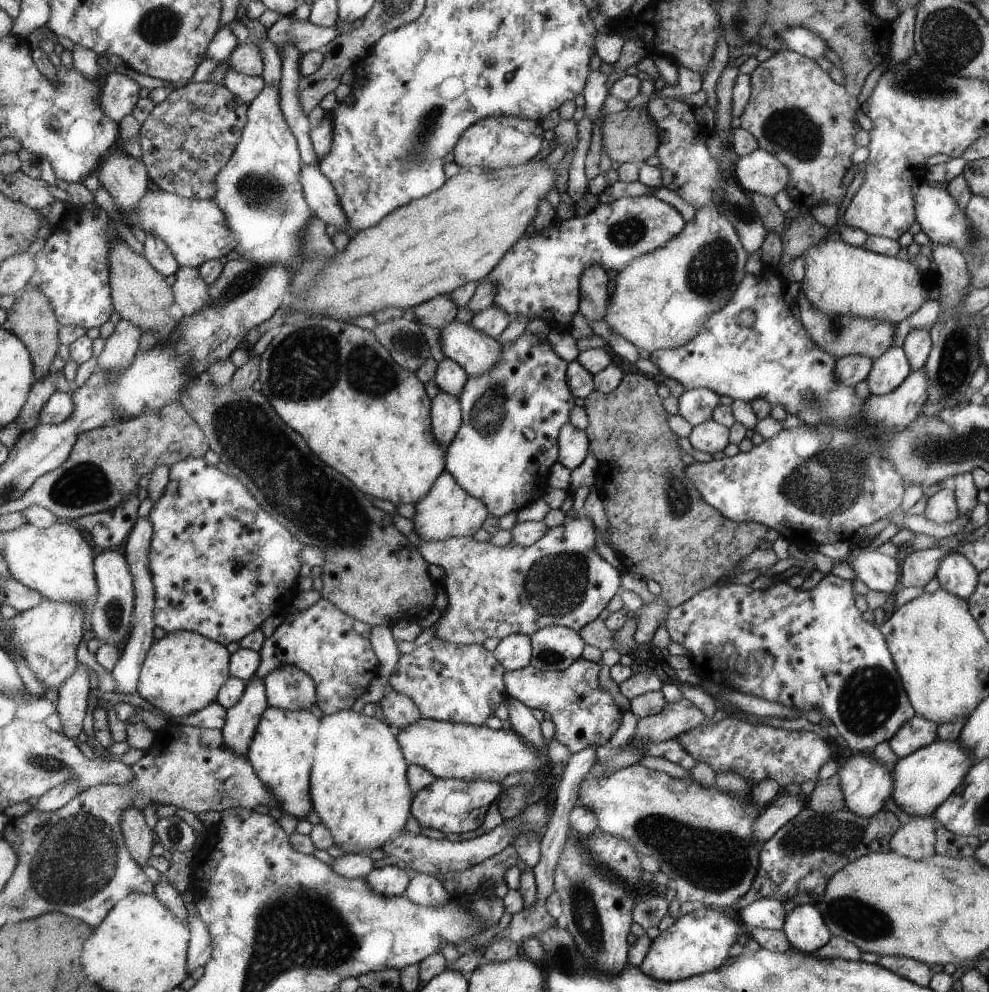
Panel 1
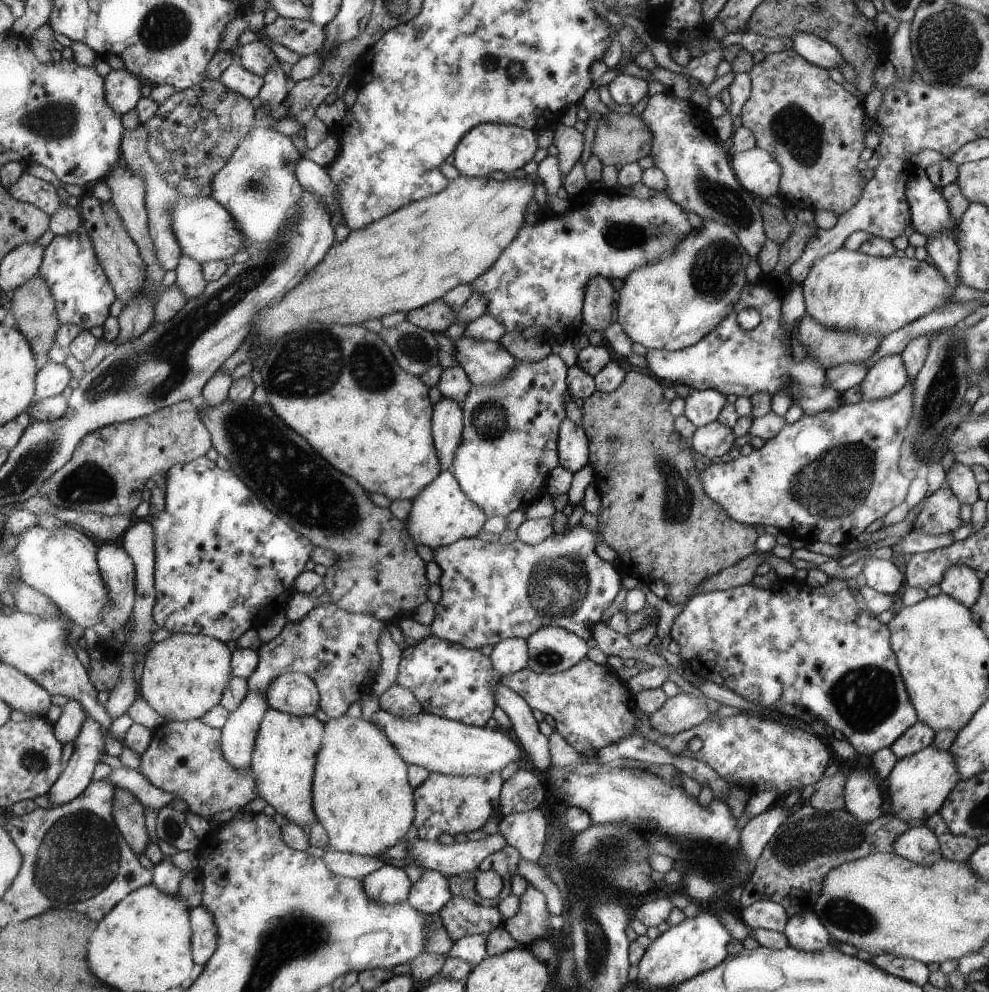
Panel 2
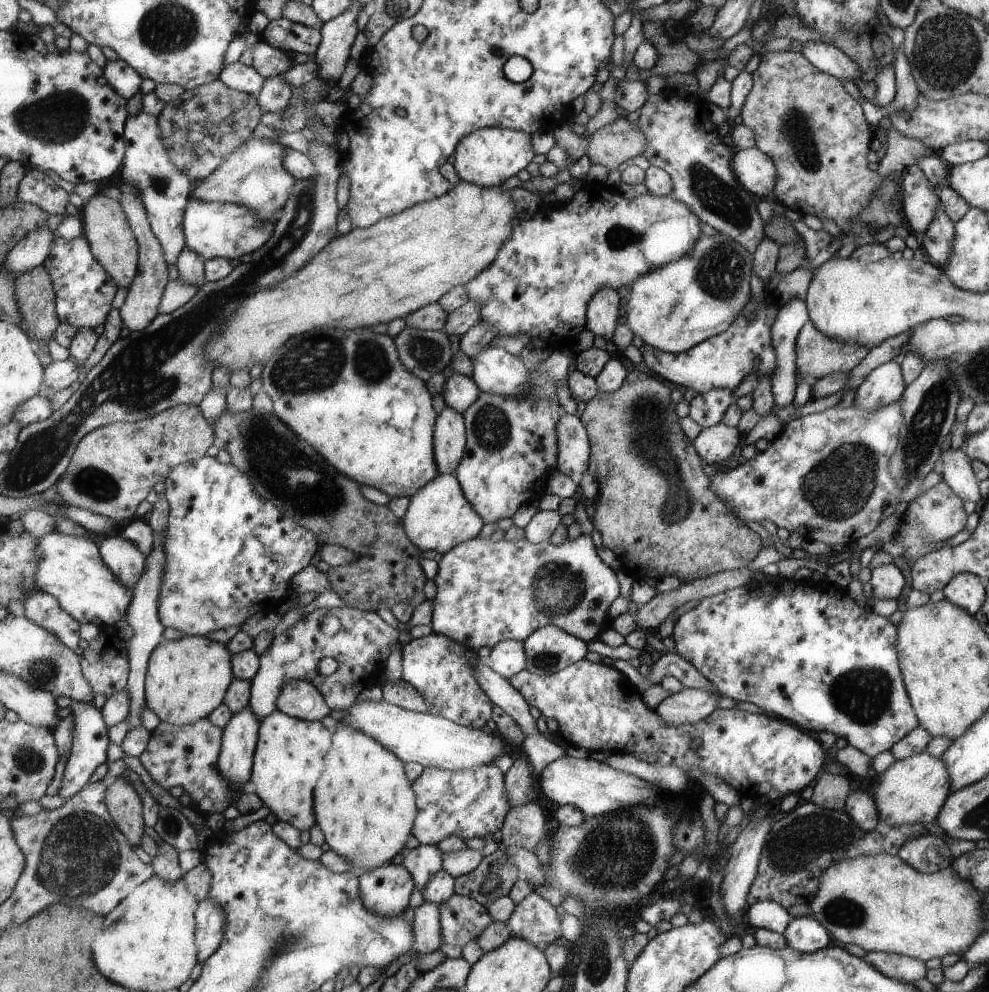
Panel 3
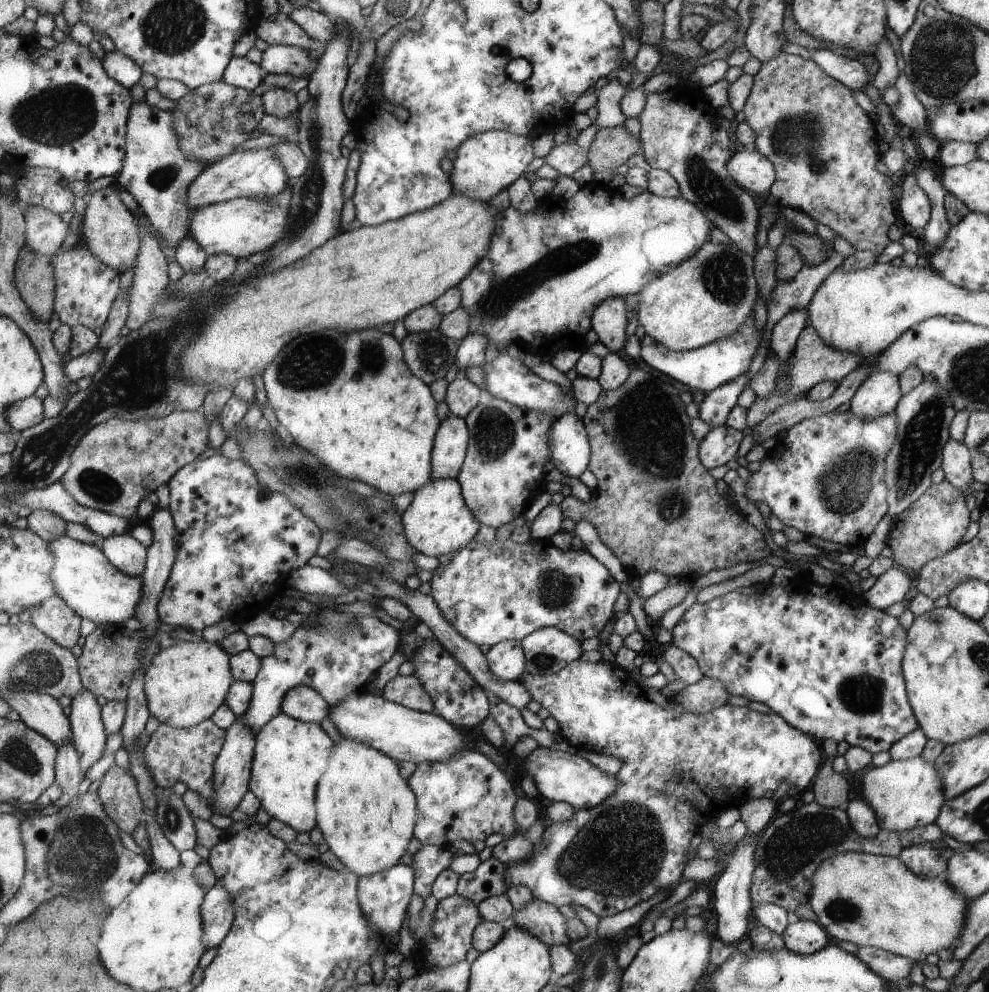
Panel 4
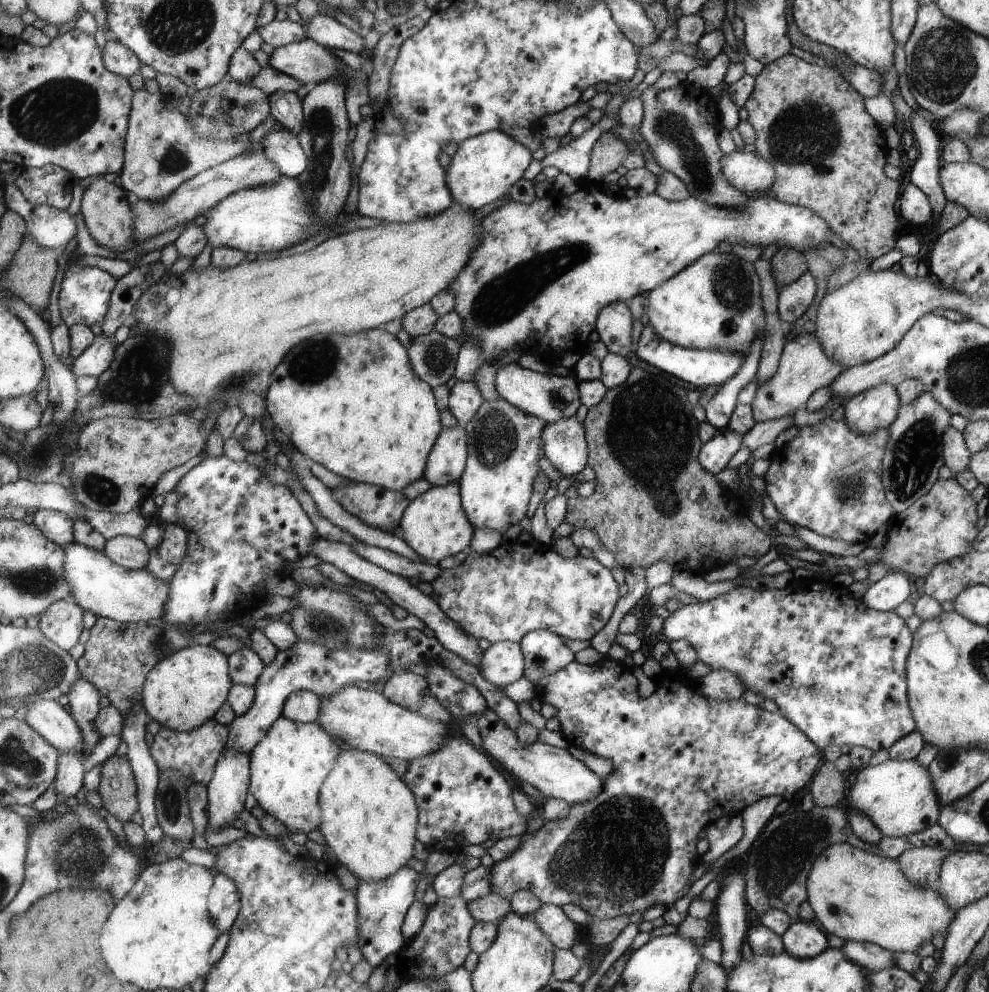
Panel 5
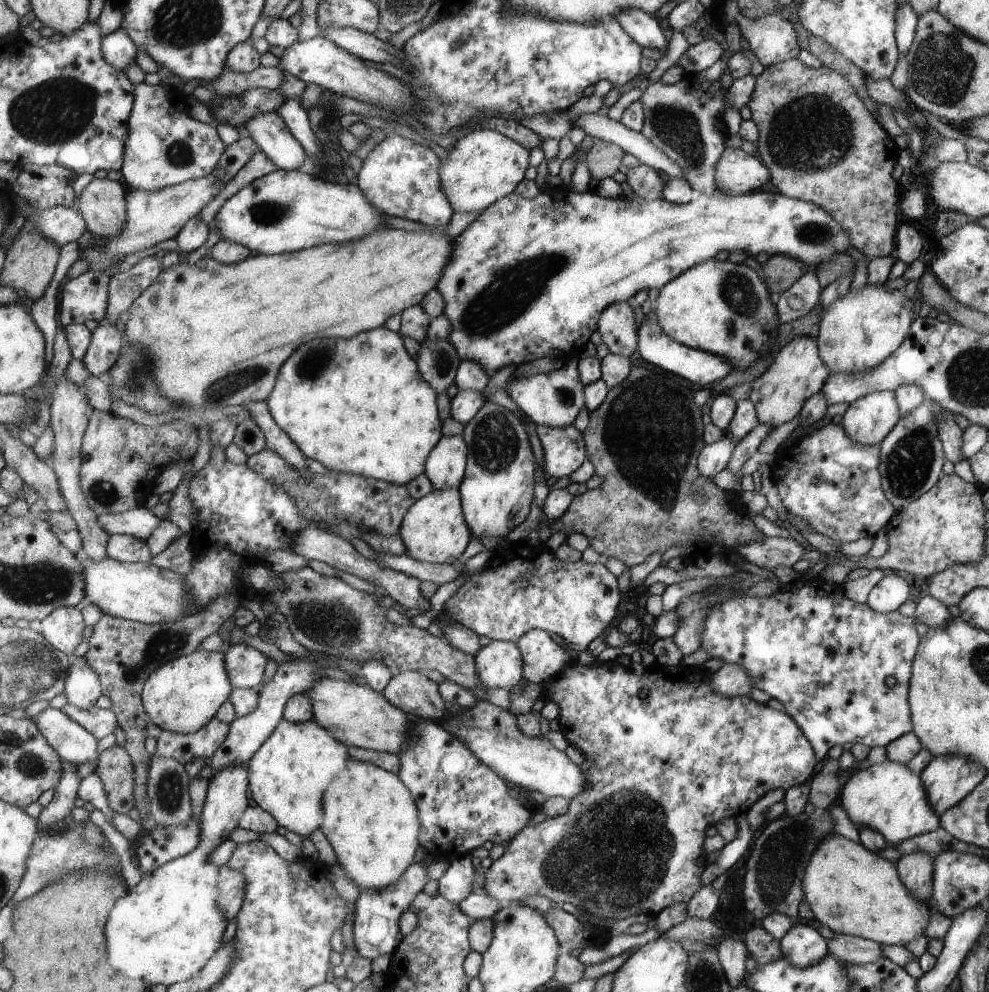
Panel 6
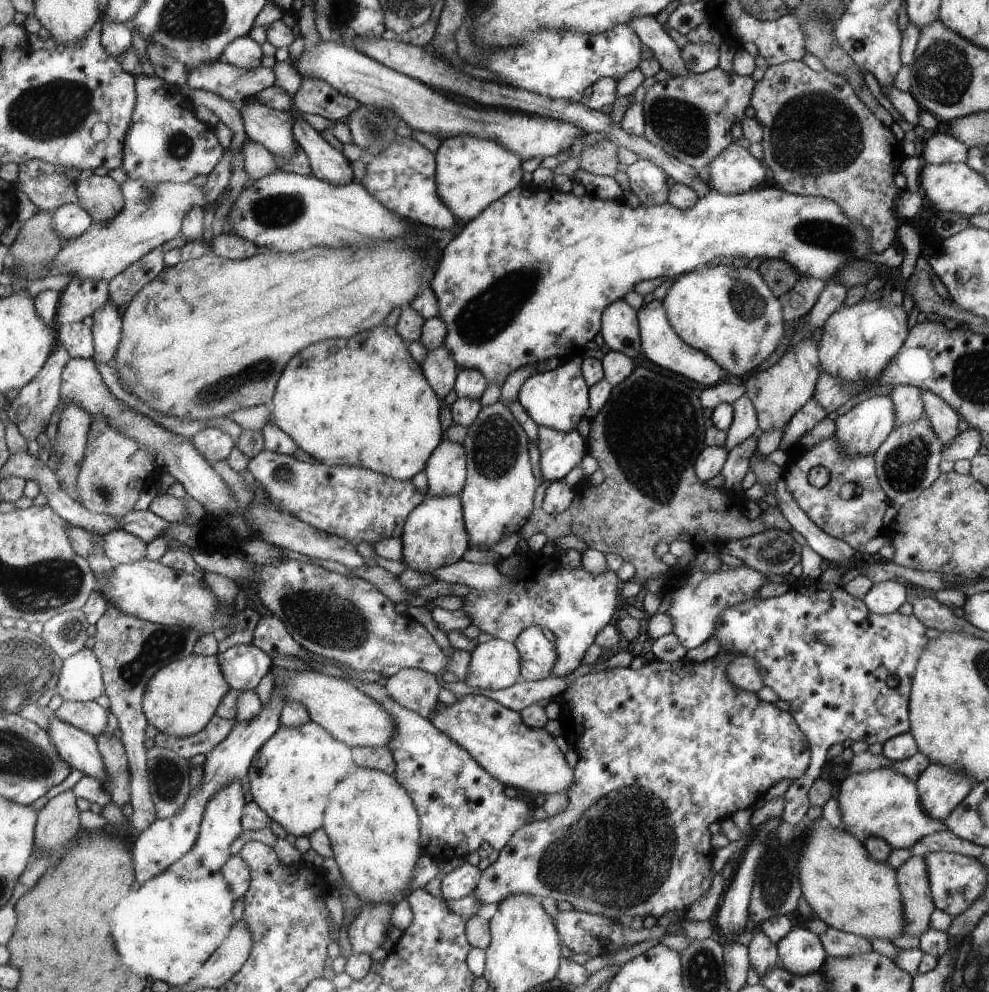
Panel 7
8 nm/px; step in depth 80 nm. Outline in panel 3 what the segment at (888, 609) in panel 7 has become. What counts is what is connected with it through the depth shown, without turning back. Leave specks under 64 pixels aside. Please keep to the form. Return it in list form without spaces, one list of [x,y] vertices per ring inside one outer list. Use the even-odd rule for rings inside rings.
[[[893,563],[873,568],[868,582],[872,598],[880,601],[897,598],[905,586],[905,578]]]

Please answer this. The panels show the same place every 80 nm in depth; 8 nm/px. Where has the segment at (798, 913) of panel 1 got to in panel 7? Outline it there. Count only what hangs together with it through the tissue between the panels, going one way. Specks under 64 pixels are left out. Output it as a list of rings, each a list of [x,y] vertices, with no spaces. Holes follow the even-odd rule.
[[[793,928],[776,943],[777,965],[794,975],[820,970],[827,958],[820,937],[807,928]]]

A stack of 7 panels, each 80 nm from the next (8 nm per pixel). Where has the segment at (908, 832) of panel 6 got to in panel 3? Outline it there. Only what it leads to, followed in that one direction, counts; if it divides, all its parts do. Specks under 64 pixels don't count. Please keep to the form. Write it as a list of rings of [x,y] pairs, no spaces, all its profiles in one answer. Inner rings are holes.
[[[921,751],[909,758],[894,760],[883,772],[871,779],[871,796],[876,804],[879,820],[888,825],[927,824],[935,819],[948,798],[950,779],[948,767],[941,757]]]

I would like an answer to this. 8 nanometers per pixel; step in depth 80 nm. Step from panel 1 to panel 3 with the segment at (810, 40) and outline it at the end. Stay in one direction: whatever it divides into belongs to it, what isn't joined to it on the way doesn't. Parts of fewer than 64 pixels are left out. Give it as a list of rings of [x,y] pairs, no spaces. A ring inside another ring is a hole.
[[[823,42],[801,43],[800,53],[821,72],[833,78],[855,80],[860,78],[858,66],[837,47]]]

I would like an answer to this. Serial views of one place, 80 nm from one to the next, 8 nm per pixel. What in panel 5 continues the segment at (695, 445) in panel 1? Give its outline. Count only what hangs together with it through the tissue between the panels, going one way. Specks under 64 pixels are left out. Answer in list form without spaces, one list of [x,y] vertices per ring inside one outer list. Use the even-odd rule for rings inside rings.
[[[727,427],[716,430],[716,433],[701,447],[701,466],[712,475],[723,470],[731,456],[741,447],[741,439],[739,433]]]

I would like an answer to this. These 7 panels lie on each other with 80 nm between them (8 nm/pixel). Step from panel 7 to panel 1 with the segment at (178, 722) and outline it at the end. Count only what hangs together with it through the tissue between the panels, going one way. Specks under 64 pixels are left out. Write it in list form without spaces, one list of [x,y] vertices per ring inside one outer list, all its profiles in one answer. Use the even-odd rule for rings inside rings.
[[[193,631],[166,633],[162,639],[153,643],[147,653],[140,674],[138,693],[155,708],[159,708],[161,712],[169,716],[170,719],[193,715],[217,700],[221,688],[231,676],[231,659],[232,654],[225,645],[212,638]]]

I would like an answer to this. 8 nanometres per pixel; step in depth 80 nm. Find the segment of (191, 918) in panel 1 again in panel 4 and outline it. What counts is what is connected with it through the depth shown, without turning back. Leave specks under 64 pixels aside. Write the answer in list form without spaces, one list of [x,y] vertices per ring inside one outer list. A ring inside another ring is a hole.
[[[216,883],[208,890],[201,912],[208,949],[219,947],[236,919],[234,898],[223,883]]]

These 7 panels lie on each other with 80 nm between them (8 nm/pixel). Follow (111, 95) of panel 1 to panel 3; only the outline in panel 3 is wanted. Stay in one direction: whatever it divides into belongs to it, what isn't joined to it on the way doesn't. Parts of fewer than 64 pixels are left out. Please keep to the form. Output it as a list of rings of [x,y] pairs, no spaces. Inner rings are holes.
[[[121,58],[114,61],[107,60],[104,75],[108,78],[109,84],[112,84],[113,88],[116,88],[117,92],[127,100],[141,90],[141,82],[143,82],[141,73]]]

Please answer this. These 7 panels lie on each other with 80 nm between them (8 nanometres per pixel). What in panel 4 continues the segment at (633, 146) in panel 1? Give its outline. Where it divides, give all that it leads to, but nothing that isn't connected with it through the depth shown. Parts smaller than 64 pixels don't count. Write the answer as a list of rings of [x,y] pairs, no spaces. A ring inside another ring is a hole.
[[[623,125],[600,128],[593,137],[589,153],[591,171],[613,171],[631,155],[636,154],[638,148],[640,142]]]

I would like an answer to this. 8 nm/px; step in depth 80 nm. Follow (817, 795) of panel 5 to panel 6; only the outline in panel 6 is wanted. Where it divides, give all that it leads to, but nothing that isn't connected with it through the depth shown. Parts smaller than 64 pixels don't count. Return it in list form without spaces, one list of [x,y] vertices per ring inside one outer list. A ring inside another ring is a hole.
[[[827,759],[809,780],[808,802],[815,809],[826,809],[838,802],[841,787],[837,783],[835,770],[838,770],[837,759]]]

